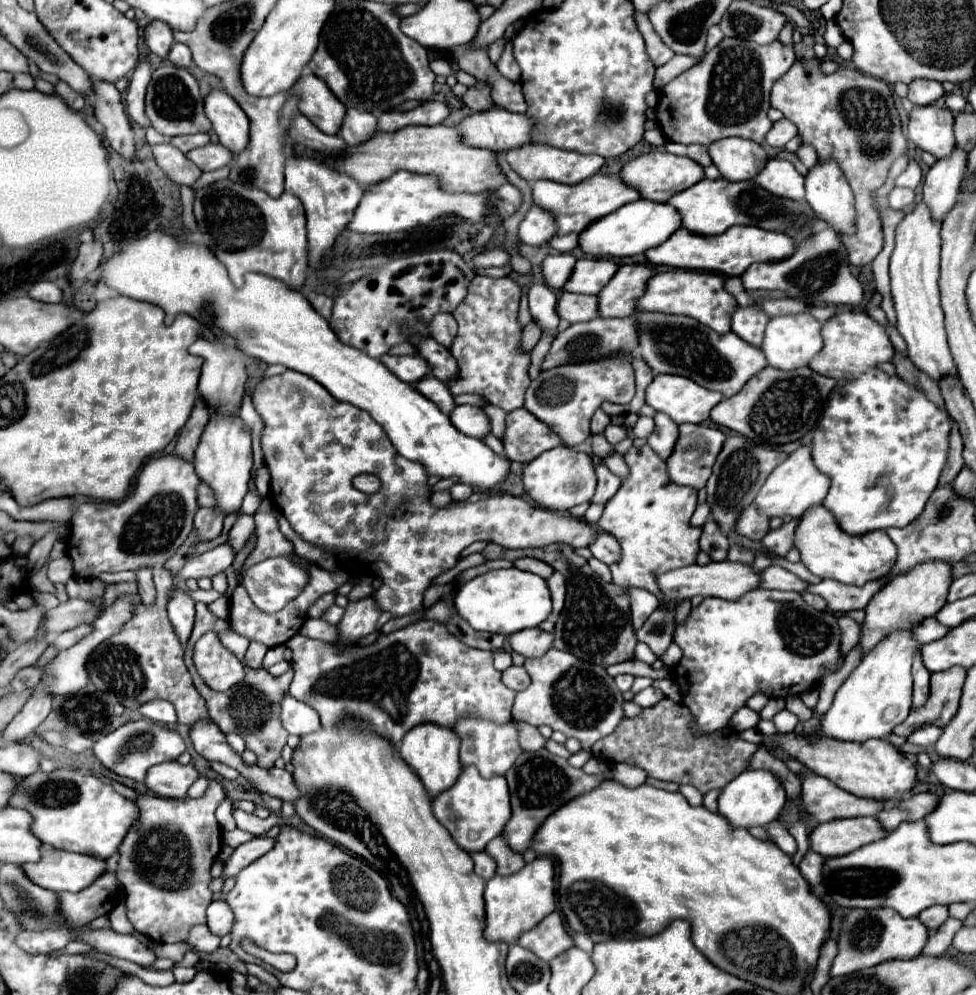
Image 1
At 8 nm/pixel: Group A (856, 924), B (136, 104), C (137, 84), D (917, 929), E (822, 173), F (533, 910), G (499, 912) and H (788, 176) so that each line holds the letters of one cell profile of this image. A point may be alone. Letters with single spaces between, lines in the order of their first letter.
A D
B C
E
F G
H

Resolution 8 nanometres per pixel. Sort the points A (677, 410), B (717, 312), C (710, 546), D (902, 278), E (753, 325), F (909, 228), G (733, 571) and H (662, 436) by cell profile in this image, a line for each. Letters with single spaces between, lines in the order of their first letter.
A
B
C
D F
E
G
H

